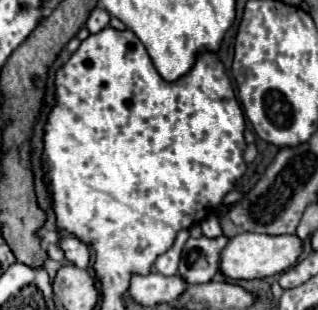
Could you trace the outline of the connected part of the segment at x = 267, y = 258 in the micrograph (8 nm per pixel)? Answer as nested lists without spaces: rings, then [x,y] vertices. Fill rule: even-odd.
[[[243,232],[229,240],[219,256],[219,270],[227,278],[233,280],[253,280],[253,278],[267,278],[285,272],[291,268],[301,254],[301,240],[297,236],[267,236],[267,234],[253,234]]]

